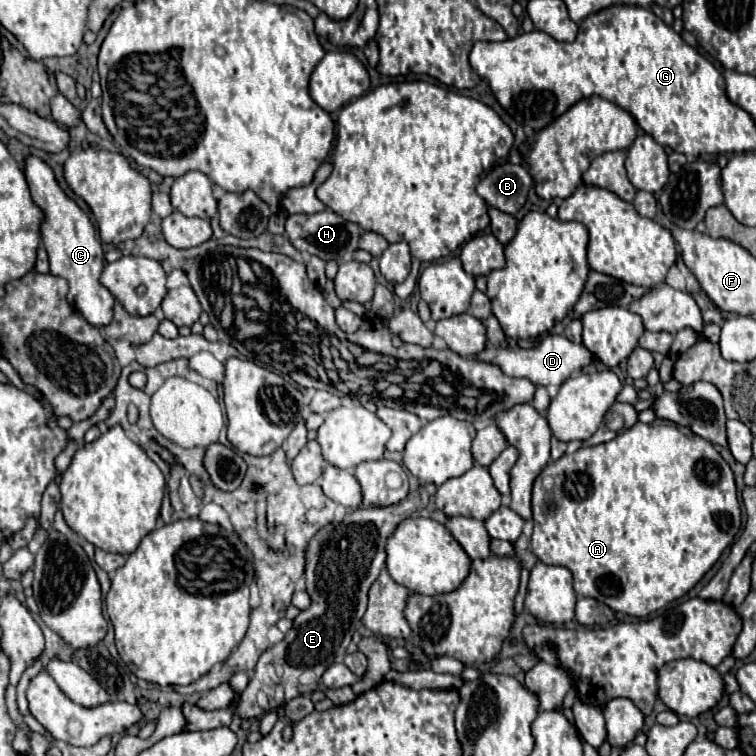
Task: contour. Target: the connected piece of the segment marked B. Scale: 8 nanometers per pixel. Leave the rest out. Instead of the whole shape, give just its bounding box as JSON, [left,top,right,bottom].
[476,164,532,214]

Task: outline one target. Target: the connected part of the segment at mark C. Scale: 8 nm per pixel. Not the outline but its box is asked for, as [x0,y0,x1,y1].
[26,156,114,328]

